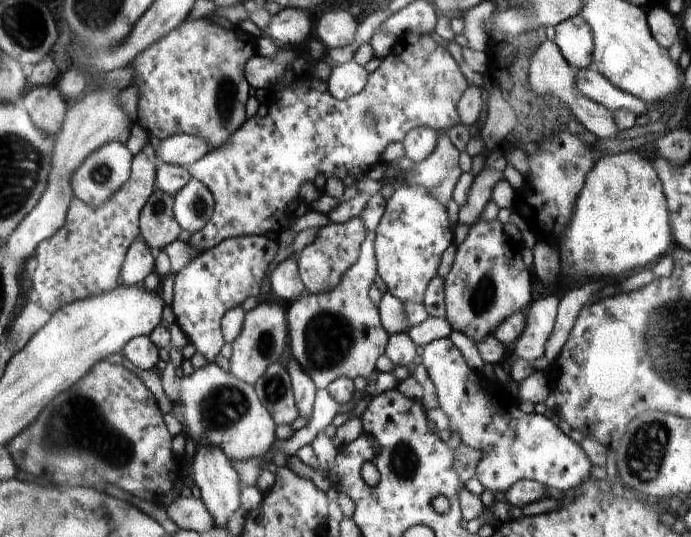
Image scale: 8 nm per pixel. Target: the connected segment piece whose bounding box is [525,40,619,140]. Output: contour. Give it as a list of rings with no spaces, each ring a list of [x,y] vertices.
[[[545,40],[541,46],[537,46],[535,54],[531,56],[529,64],[527,64],[527,82],[529,88],[533,90],[533,94],[551,94],[555,98],[559,98],[571,112],[573,116],[579,120],[579,124],[585,126],[585,130],[589,130],[593,136],[597,136],[597,140],[601,138],[615,138],[619,134],[617,122],[613,118],[613,112],[597,102],[593,102],[591,98],[587,98],[585,94],[581,94],[577,90],[577,78],[575,78],[575,70],[567,64],[567,60],[563,58],[559,46],[553,40]]]

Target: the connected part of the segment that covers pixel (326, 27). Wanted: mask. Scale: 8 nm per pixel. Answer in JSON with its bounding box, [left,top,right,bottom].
[315,12,359,50]

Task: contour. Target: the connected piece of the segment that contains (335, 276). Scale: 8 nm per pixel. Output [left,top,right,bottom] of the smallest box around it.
[299,216,367,296]

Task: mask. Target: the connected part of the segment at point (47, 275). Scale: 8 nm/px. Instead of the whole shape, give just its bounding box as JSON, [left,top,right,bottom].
[35,142,157,314]

